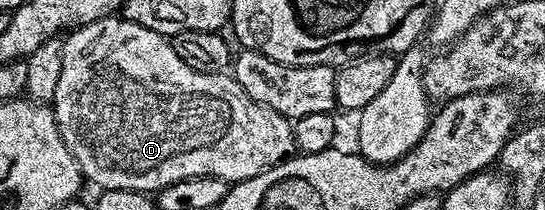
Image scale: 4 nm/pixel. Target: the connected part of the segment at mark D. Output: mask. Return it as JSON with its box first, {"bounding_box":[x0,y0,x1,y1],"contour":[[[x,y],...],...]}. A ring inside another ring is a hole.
{"bounding_box":[51,17,294,193],"contour":[[[120,17],[91,21],[91,25],[83,25],[69,31],[61,48],[63,49],[63,69],[59,69],[59,86],[55,88],[55,97],[51,104],[53,116],[67,149],[71,149],[79,165],[82,176],[88,182],[90,179],[91,182],[98,183],[98,188],[107,191],[127,189],[156,193],[162,191],[167,185],[175,185],[175,181],[188,179],[224,179],[226,183],[232,185],[255,177],[271,169],[276,163],[284,163],[294,154],[293,123],[290,120],[275,113],[275,109],[264,107],[263,104],[254,101],[239,86],[232,74],[191,69],[191,65],[187,65],[187,61],[183,61],[179,58],[179,53],[175,53],[172,42],[166,36],[151,33],[151,29],[143,29],[143,25],[135,25],[135,21],[127,21]]]}

